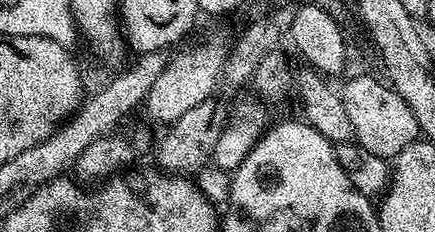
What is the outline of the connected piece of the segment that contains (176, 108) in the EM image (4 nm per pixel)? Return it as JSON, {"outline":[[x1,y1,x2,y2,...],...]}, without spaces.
{"outline":[[203,40,192,48,173,56,157,82,150,87,145,101,147,116,162,126,170,126,181,114,189,114,202,109,214,97,219,87,219,77,223,74,223,64,229,51,228,41]]}

